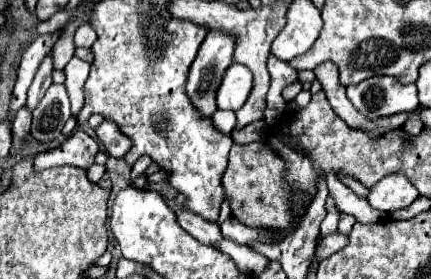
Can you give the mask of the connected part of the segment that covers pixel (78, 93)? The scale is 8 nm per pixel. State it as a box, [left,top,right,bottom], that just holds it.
[65,57,89,119]

